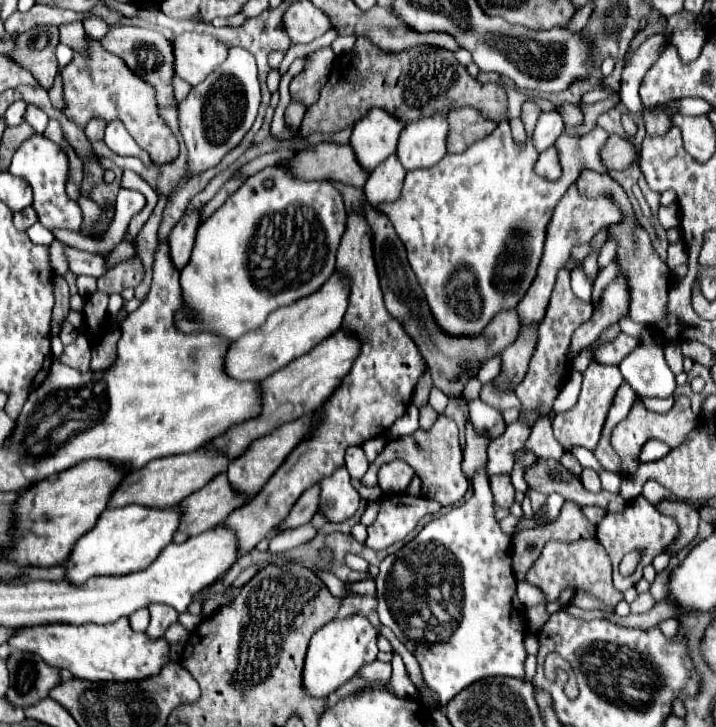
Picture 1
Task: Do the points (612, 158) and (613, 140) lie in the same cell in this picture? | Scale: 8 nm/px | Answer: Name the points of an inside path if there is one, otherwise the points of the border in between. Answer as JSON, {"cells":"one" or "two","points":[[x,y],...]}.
{"cells":"one","points":[[610,149]]}

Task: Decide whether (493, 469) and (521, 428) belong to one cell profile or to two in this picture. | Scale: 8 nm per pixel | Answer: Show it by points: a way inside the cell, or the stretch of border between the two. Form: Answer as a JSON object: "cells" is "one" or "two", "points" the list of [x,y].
{"cells":"one","points":[[497,464],[506,440]]}

